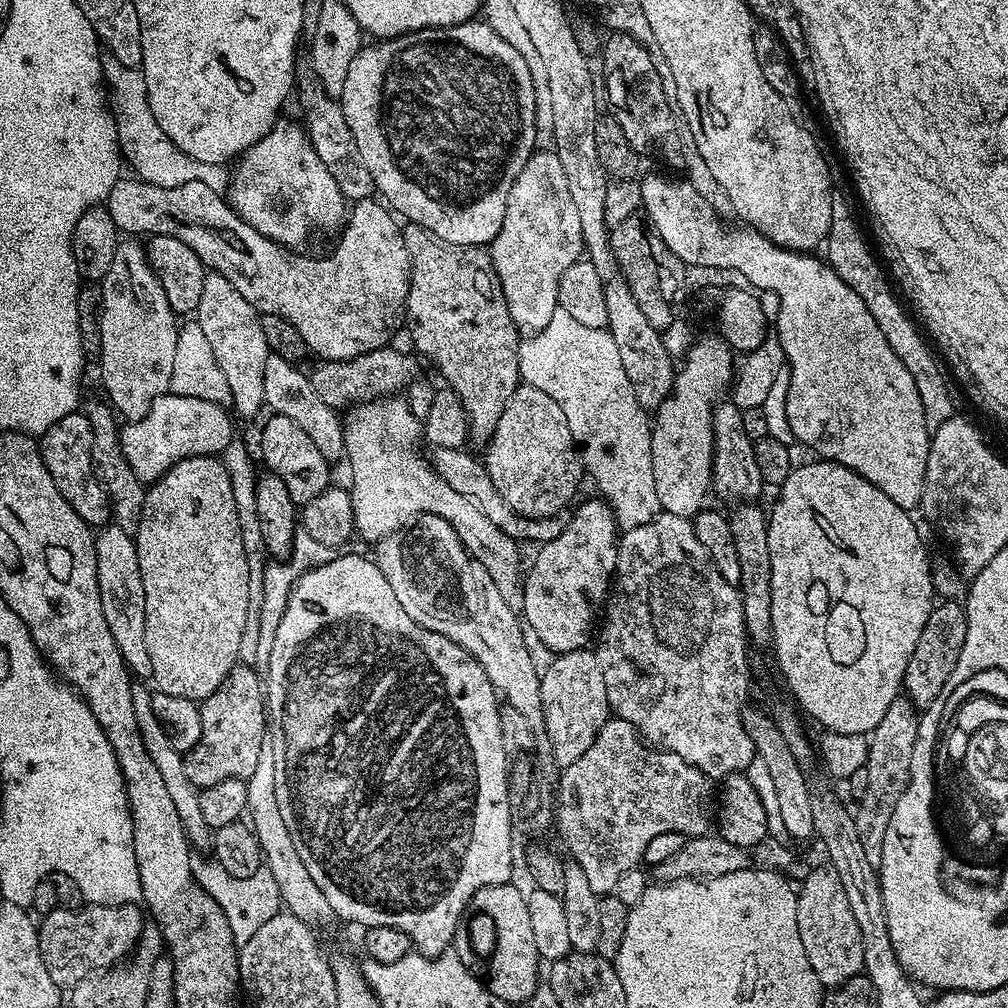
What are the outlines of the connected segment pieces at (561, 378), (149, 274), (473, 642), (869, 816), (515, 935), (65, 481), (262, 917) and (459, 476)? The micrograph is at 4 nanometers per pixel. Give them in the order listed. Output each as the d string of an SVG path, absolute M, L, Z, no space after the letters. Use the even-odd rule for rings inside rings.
M557 307L542 330L521 339L518 366L521 381L550 395L566 414L587 475L592 475L600 488L608 484L606 501L615 512L617 529L646 526L662 510L658 490L654 490L651 463L628 464L608 472L608 456L650 457L652 437L649 413L634 398L634 386L630 386L618 345L608 329L581 326L566 310Z
M128 238L117 243L114 250L114 262L110 262L110 270L106 270L104 279L99 281L102 290L100 299L100 333L102 346L100 347L100 380L108 391L106 400L109 405L125 421L141 420L154 398L163 396L170 389L170 374L174 374L174 350L178 346L178 315L167 301L162 282L152 269L148 261L148 253L143 243Z
M424 514L415 521L411 530L388 535L377 541L375 548L376 565L385 575L386 582L394 589L402 610L406 610L406 614L410 614L410 618L414 618L418 626L426 626L426 630L434 630L450 638L450 642L469 652L480 663L482 670L486 670L486 678L490 678L493 688L506 701L507 707L517 709L536 734L543 733L544 707L540 693L542 676L541 673L536 673L532 652L524 645L526 632L522 627L521 617L506 604L486 568L462 546L454 528L444 518Z
M901 694L894 702L890 702L890 710L882 714L882 722L874 726L868 736L868 777L866 778L866 794L854 808L858 839L872 864L879 865L882 858L882 838L886 838L886 826L890 826L890 814L894 814L894 806L898 806L898 798L906 790L910 782L910 758L914 754L914 742L918 738L920 716L907 695Z
M509 882L476 891L460 915L454 951L463 964L484 968L486 983L495 996L510 1006L524 1006L534 994L537 984L541 983L542 961L534 943L534 933L530 930L528 897L514 885Z
M77 410L66 414L66 418L58 418L50 430L46 430L38 440L40 457L50 470L50 478L54 478L54 486L58 486L58 494L74 506L74 514L82 518L90 526L103 526L109 523L110 509L108 496L104 488L98 482L96 471L92 465L92 447L94 446L94 434L83 411Z
M196 856L191 862L191 872L198 884L218 902L219 908L226 914L231 934L237 945L249 941L267 919L281 911L282 901L278 882L275 881L268 865L262 864L250 878L234 878L226 870L222 870L221 864L214 858Z
M452 447L435 448L431 451L430 462L439 476L448 482L458 494L464 494L475 501L477 507L482 510L482 514L485 514L486 520L490 524L496 526L498 530L502 530L507 537L519 544L525 544L528 541L536 542L535 544L552 541L564 532L567 524L570 522L571 511L569 509L559 510L551 516L542 519L530 519L530 517L517 513L510 506L510 502L498 494L498 488L491 481L483 461L478 456L472 456L467 449Z

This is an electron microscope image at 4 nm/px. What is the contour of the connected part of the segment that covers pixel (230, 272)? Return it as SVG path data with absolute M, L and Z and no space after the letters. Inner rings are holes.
M122 178L114 182L106 201L117 233L132 238L140 238L143 232L148 238L156 235L178 238L179 242L194 250L205 269L222 274L222 278L226 278L226 282L230 282L230 286L234 286L234 290L238 290L238 294L242 294L242 298L246 298L246 302L250 302L257 312L286 318L286 322L302 334L302 342L306 342L313 357L320 360L352 360L368 351L389 347L393 343L392 335L405 327L410 254L406 250L401 221L379 199L358 200L351 205L342 228L344 233L329 256L303 256L300 250L281 246L258 234L258 230L247 224L223 195L210 190L206 182L195 180L182 186L163 188L139 178L131 179Z

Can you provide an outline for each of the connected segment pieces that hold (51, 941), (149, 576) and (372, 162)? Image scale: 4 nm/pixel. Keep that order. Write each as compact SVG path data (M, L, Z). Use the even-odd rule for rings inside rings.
M85 903L74 910L54 910L38 924L42 962L46 962L46 970L50 970L50 978L54 978L56 984L77 984L87 976L127 961L140 940L145 923L145 913L135 904L113 906Z
M191 456L166 470L162 478L151 481L150 487L144 493L142 518L134 539L138 550L138 570L142 570L142 590L146 590L146 651L150 654L151 683L155 691L162 694L175 694L177 698L190 698L197 702L205 700L207 696L214 694L214 690L218 690L218 686L222 686L226 674L230 674L230 670L235 668L241 659L242 634L250 618L248 607L253 607L254 604L250 598L250 566L246 558L246 546L242 546L238 506L234 506L234 486L230 482L230 474L223 459L214 456Z
M473 18L464 24L455 24L445 28L423 28L417 32L408 32L405 36L393 36L391 40L372 42L372 45L361 47L360 52L350 62L350 71L339 94L342 114L354 133L354 142L358 142L358 151L366 161L366 170L374 178L376 192L386 201L393 213L399 214L407 223L422 226L432 233L437 240L458 248L491 245L492 239L502 230L502 218L506 216L506 198L510 198L510 186L514 178L522 174L522 166L537 151L536 144L536 84L526 58L506 42L499 34L494 34L483 19Z

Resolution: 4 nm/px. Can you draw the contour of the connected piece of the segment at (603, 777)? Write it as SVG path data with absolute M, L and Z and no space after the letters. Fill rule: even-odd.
M608 719L590 750L559 774L554 824L595 892L615 893L620 875L643 861L646 846L657 834L677 832L691 838L713 827L714 784L709 776L678 754L645 742L625 720Z

